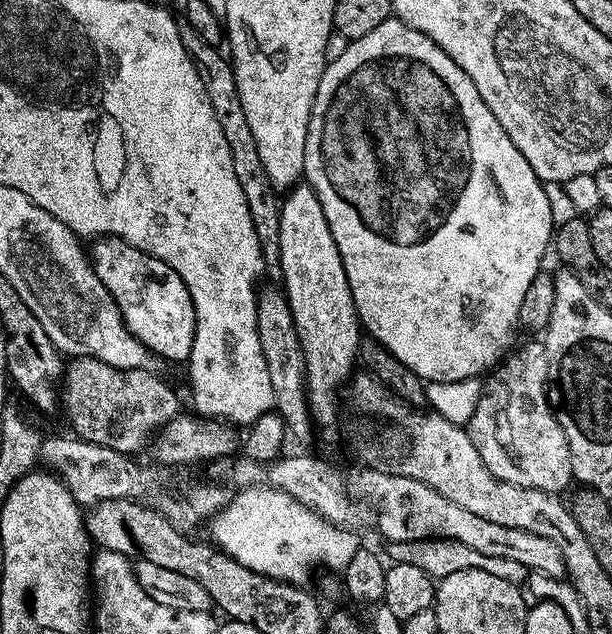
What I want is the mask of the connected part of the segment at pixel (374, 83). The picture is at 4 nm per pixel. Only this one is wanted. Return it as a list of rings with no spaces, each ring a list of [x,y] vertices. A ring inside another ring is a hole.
[[[391,17],[380,25],[376,25],[376,29],[372,29],[372,33],[364,33],[364,37],[349,40],[345,52],[336,61],[327,63],[326,72],[320,77],[316,101],[310,110],[308,137],[304,149],[304,179],[316,193],[316,197],[320,197],[324,217],[328,217],[328,229],[332,229],[336,249],[340,249],[340,257],[344,261],[344,273],[348,277],[348,285],[352,293],[354,308],[358,311],[361,330],[369,338],[380,341],[380,345],[384,345],[384,349],[388,349],[388,353],[392,353],[392,357],[396,357],[396,361],[404,361],[404,365],[408,365],[408,369],[412,369],[412,373],[416,373],[426,383],[477,379],[493,371],[506,358],[508,352],[515,346],[514,331],[519,330],[520,301],[524,298],[528,285],[532,285],[532,277],[536,277],[538,272],[543,270],[542,258],[545,257],[546,251],[548,255],[548,248],[551,246],[556,224],[552,221],[552,209],[548,209],[548,197],[542,180],[536,177],[532,165],[528,165],[528,161],[524,161],[524,153],[520,153],[520,149],[516,149],[516,145],[512,145],[512,141],[508,137],[508,133],[504,133],[500,121],[496,121],[496,117],[492,117],[492,109],[488,109],[488,105],[484,105],[480,93],[476,93],[476,85],[472,85],[472,77],[468,77],[468,73],[464,73],[464,69],[460,69],[460,65],[456,65],[456,61],[452,61],[452,57],[448,57],[448,53],[444,53],[444,49],[440,49],[436,45],[436,41],[432,41],[432,37],[424,37],[424,33],[412,29],[407,23],[401,23],[397,17]]]

